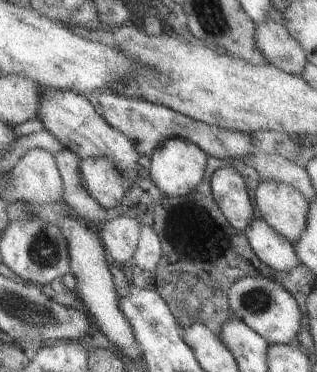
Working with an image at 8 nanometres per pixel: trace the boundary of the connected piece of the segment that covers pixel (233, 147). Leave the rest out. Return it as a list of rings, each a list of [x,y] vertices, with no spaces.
[[[97,92],[97,99],[103,110],[101,116],[107,121],[109,126],[116,128],[129,139],[129,142],[135,147],[135,150],[144,156],[153,154],[153,150],[169,140],[169,138],[183,138],[190,140],[202,148],[207,156],[217,158],[245,158],[255,152],[255,146],[251,142],[251,136],[245,131],[236,131],[233,129],[224,129],[215,125],[210,125],[175,112],[173,109],[151,104],[146,100],[136,98],[127,98],[119,95],[117,92]]]

